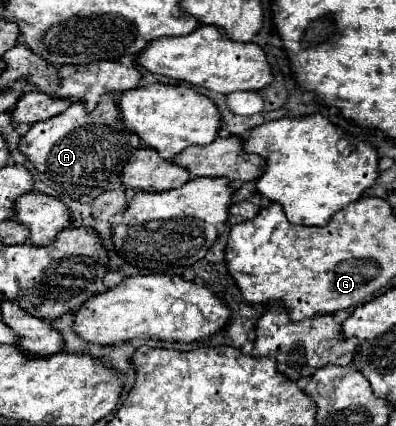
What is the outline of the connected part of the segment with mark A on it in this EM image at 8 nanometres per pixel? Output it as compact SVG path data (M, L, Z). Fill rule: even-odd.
M101 100L93 112L85 110L85 102L73 102L59 116L33 124L21 138L19 150L35 164L41 180L59 196L87 202L87 198L97 198L107 190L123 188L123 168L131 154L141 148L141 138L119 122L121 112L113 100Z

